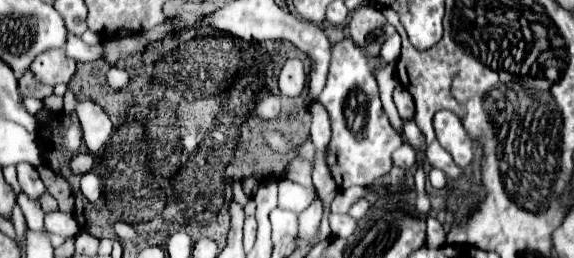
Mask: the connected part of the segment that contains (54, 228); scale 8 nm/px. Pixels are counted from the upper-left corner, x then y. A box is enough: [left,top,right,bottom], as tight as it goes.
[45,211,79,237]

